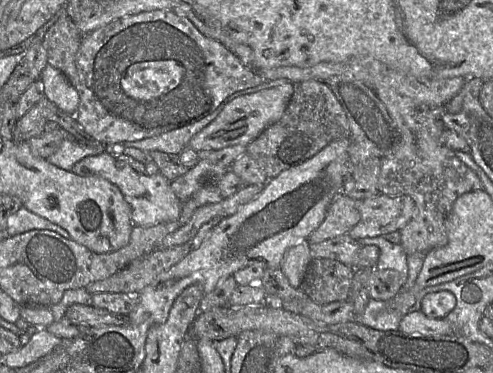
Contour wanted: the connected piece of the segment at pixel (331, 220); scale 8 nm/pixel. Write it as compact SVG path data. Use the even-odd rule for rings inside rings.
M339 193L332 200L322 223L310 234L309 244L347 234L360 220L357 201Z

